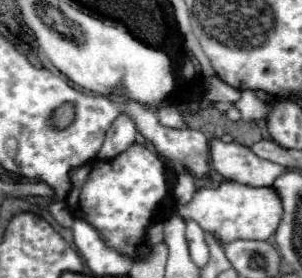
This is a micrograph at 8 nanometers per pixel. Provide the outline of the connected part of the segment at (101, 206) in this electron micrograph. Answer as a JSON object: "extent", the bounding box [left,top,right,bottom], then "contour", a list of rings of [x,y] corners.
{"extent":[65,144,167,258],"contour":[[[133,144],[111,160],[93,158],[83,166],[73,168],[69,178],[71,190],[65,202],[73,218],[89,222],[109,248],[115,248],[129,258],[137,258],[137,248],[145,240],[145,230],[151,222],[153,210],[167,194],[165,166],[161,158],[143,144]]]}

